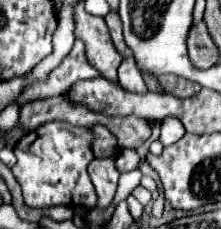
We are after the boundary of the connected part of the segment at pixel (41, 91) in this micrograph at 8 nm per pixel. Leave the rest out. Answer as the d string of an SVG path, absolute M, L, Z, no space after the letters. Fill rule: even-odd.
M75 41L71 53L63 59L63 63L59 67L55 67L49 73L49 79L45 83L33 83L31 87L27 87L27 91L23 91L23 95L17 99L17 103L27 103L37 97L53 97L57 93L67 91L67 87L71 87L75 81L93 79L93 77L99 77L99 73L95 67L91 67L87 63L83 43Z

